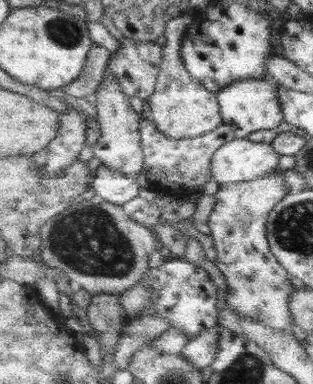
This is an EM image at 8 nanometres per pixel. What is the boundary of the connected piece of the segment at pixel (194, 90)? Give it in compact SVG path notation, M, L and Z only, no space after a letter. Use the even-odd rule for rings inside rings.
M189 12L175 17L167 24L166 43L163 46L162 71L159 74L155 92L147 100L145 110L151 114L160 132L172 140L195 138L215 131L224 124L224 116L216 91L211 91L195 79L187 70L182 59L182 46L194 15Z

